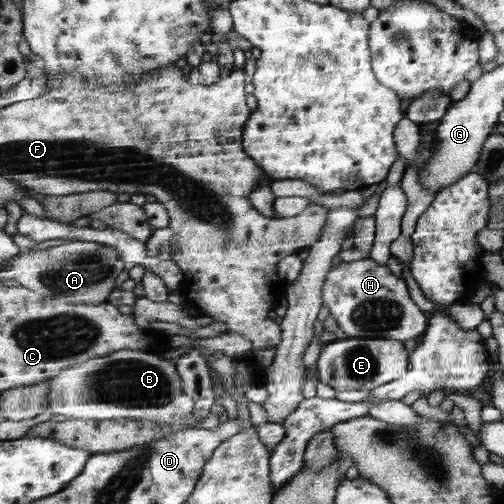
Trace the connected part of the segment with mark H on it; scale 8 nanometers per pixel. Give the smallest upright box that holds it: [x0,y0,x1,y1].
[323,257,430,342]

